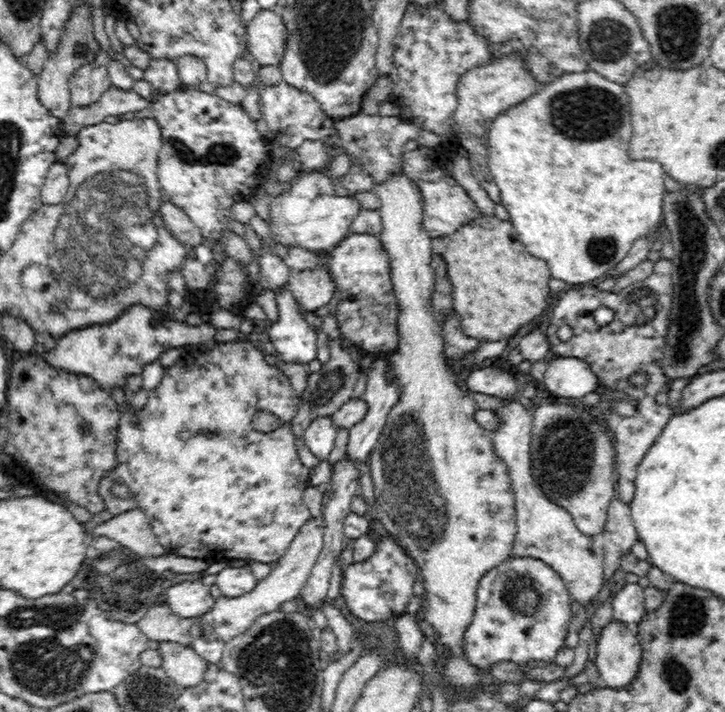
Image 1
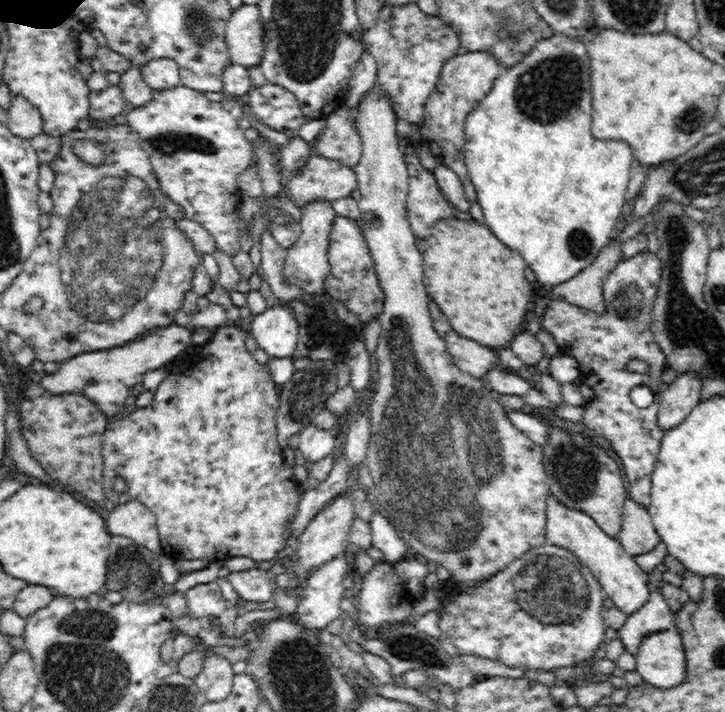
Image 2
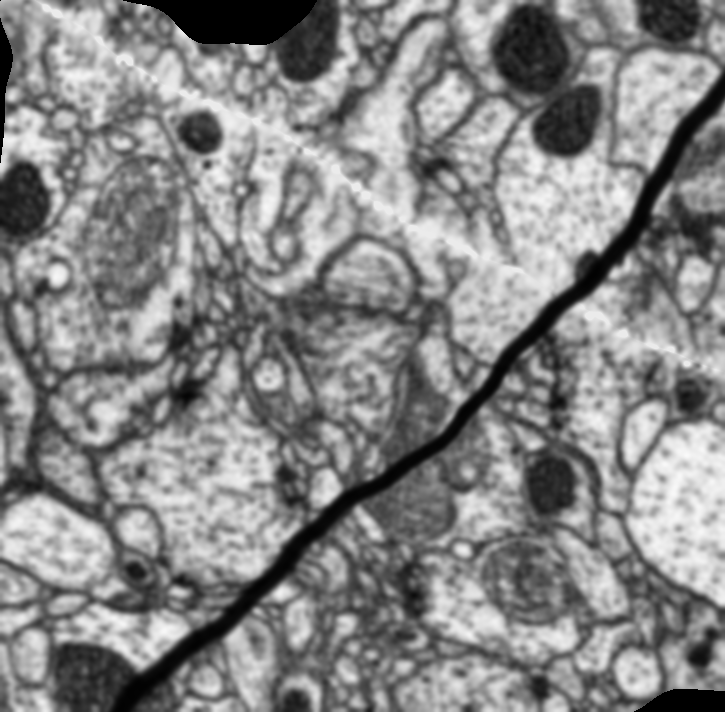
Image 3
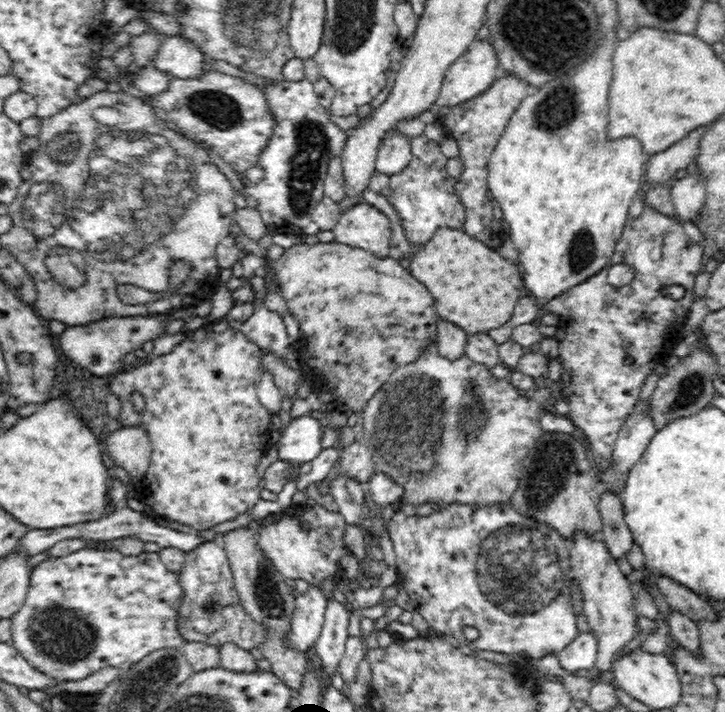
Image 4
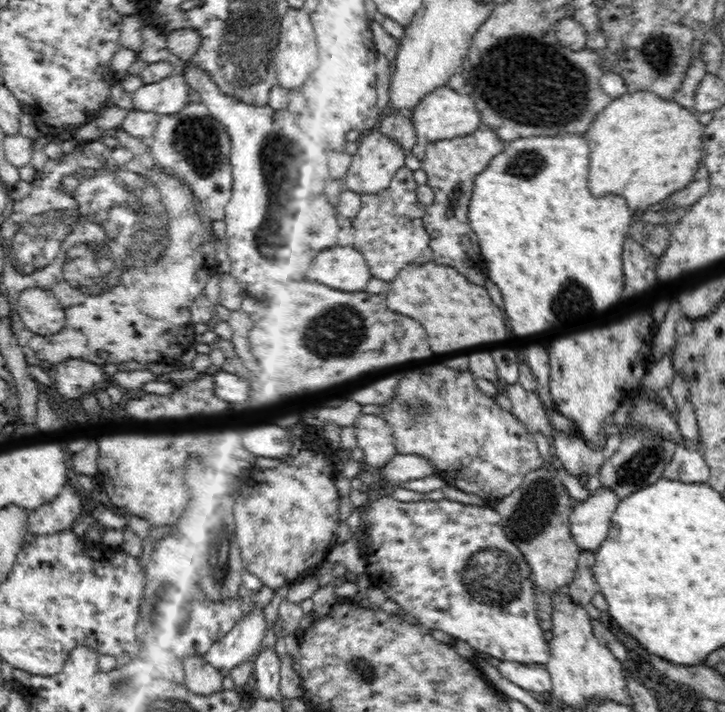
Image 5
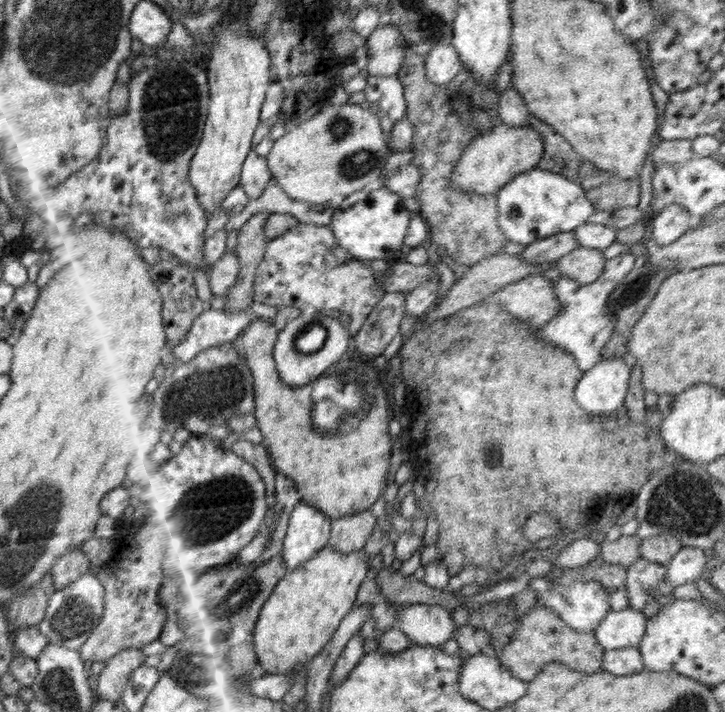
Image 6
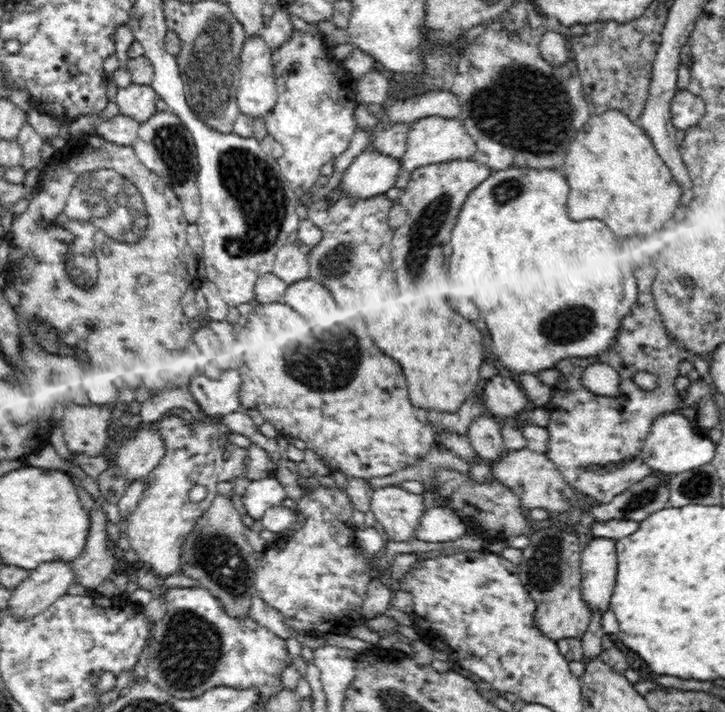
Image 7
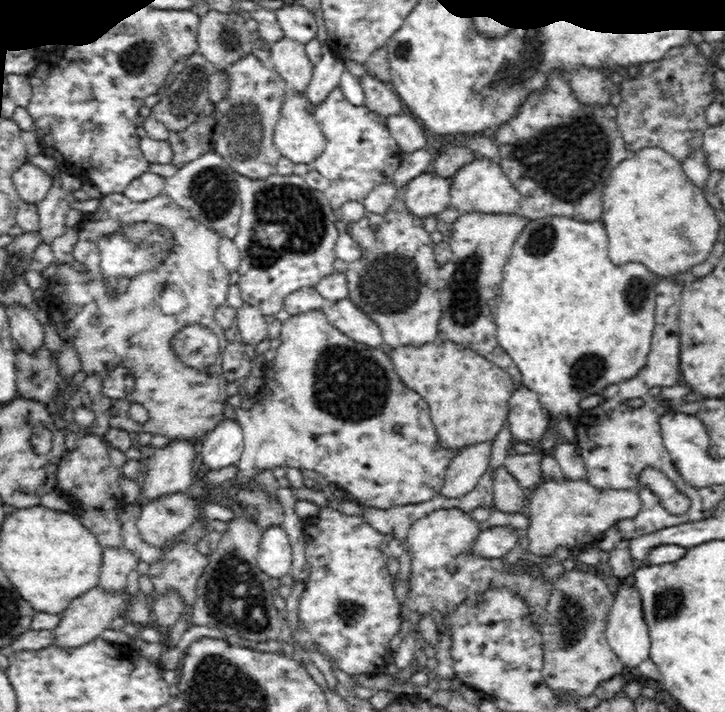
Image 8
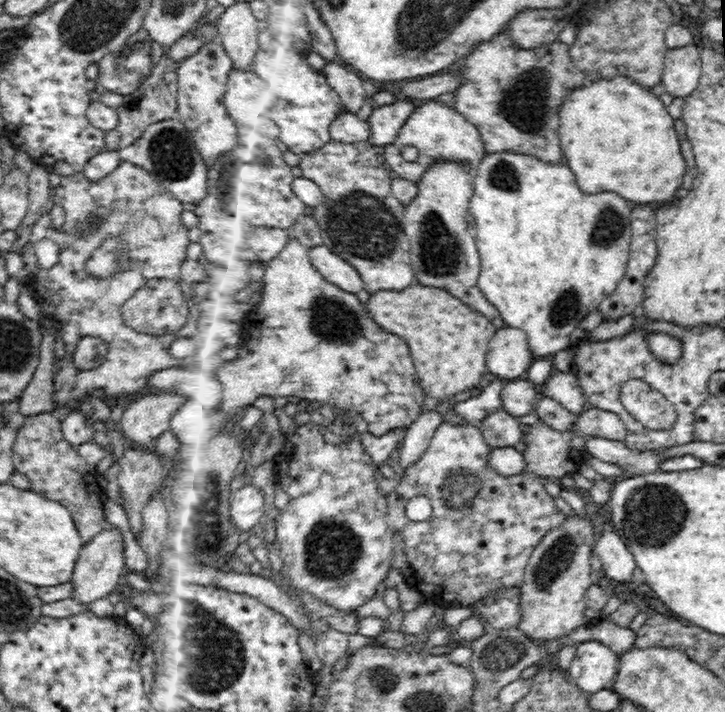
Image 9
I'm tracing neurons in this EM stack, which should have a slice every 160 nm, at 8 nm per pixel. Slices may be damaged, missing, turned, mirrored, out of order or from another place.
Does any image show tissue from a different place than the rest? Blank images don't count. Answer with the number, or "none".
6

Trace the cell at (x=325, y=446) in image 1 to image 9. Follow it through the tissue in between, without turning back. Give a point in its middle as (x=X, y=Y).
(x=247, y=508)

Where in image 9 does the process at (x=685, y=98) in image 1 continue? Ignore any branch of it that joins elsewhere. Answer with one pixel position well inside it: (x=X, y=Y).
(x=617, y=135)

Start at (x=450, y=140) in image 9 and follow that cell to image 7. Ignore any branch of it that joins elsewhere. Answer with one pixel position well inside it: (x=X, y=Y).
(x=432, y=140)

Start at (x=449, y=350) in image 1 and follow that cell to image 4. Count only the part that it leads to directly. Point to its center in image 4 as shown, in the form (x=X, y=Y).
(x=480, y=349)

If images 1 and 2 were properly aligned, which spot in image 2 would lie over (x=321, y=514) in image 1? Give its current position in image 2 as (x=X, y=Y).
(x=324, y=515)

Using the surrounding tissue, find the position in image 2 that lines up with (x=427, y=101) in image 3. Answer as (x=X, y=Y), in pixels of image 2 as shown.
(x=414, y=73)

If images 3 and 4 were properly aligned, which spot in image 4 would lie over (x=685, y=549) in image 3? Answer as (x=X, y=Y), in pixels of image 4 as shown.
(x=690, y=525)

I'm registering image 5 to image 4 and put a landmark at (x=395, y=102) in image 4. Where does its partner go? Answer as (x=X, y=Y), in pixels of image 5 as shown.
(x=377, y=125)

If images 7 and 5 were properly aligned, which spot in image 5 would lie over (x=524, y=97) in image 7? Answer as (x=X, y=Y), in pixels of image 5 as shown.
(x=533, y=83)

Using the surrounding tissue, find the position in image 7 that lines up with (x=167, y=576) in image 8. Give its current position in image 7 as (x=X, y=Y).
(x=144, y=531)

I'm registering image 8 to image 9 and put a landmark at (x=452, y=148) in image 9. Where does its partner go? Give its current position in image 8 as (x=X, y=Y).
(x=496, y=216)

